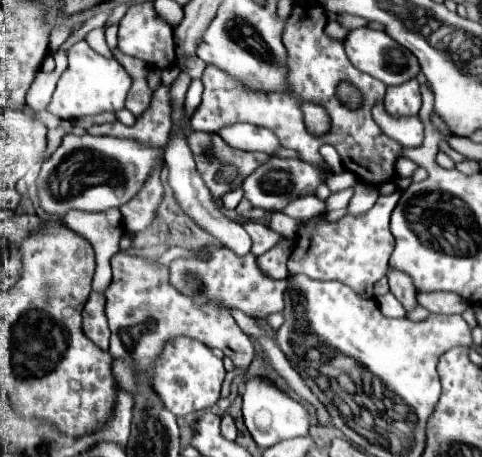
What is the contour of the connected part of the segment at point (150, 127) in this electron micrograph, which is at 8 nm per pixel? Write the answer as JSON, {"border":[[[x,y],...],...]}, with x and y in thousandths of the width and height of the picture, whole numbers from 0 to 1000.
{"border":[[[332,188],[320,210],[311,236],[282,258],[274,276],[257,276],[253,267],[199,271],[183,284],[191,298],[241,298],[241,302],[274,302],[282,311],[299,311],[307,319],[340,319],[349,311],[349,293],[357,280],[357,223],[353,193]]]}

